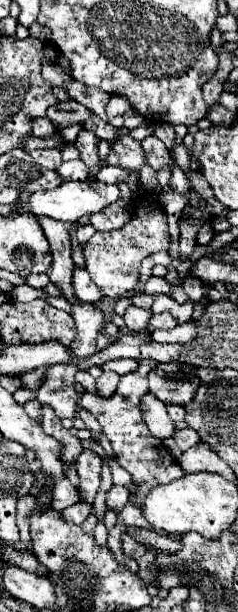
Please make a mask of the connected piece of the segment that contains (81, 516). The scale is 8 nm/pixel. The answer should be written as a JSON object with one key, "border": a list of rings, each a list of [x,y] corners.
{"border":[[[80,501],[80,503],[64,509],[62,515],[64,515],[68,521],[80,525],[80,523],[84,523],[84,521],[90,517],[90,509],[92,509],[92,505],[88,505],[86,501]]]}

